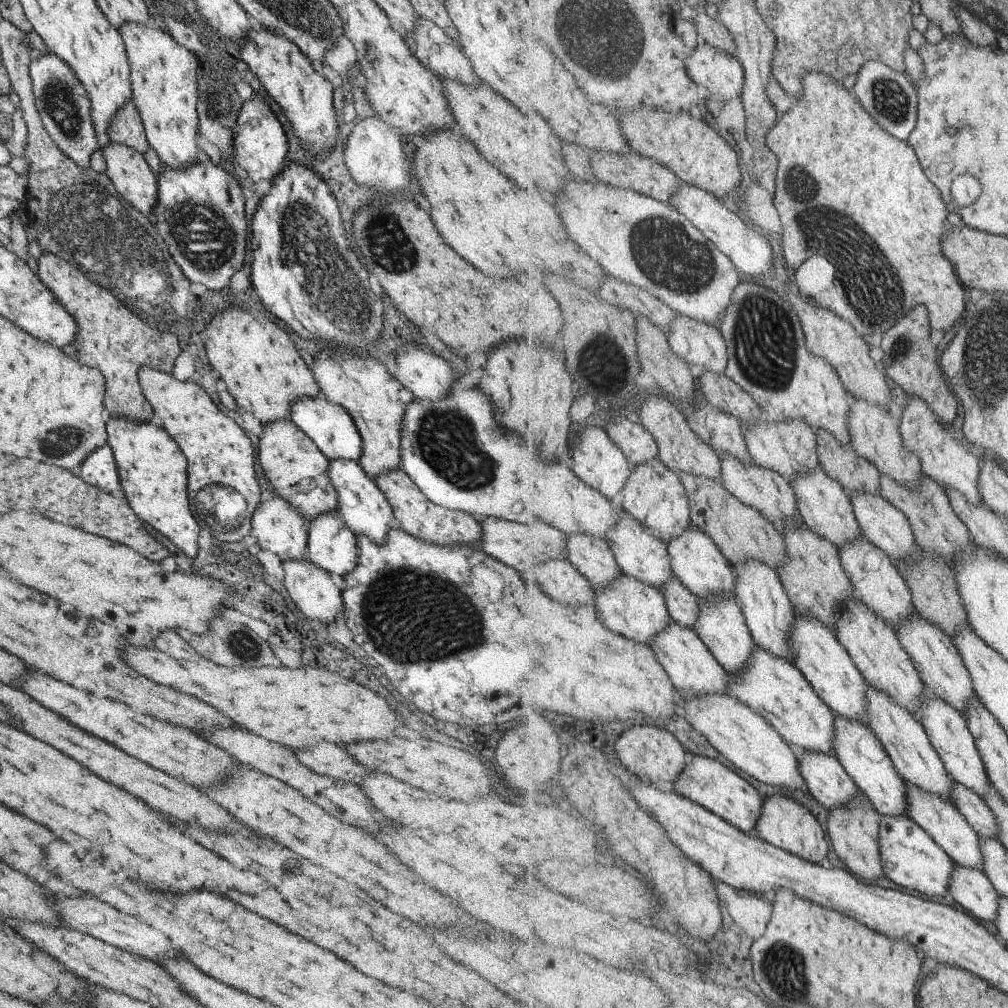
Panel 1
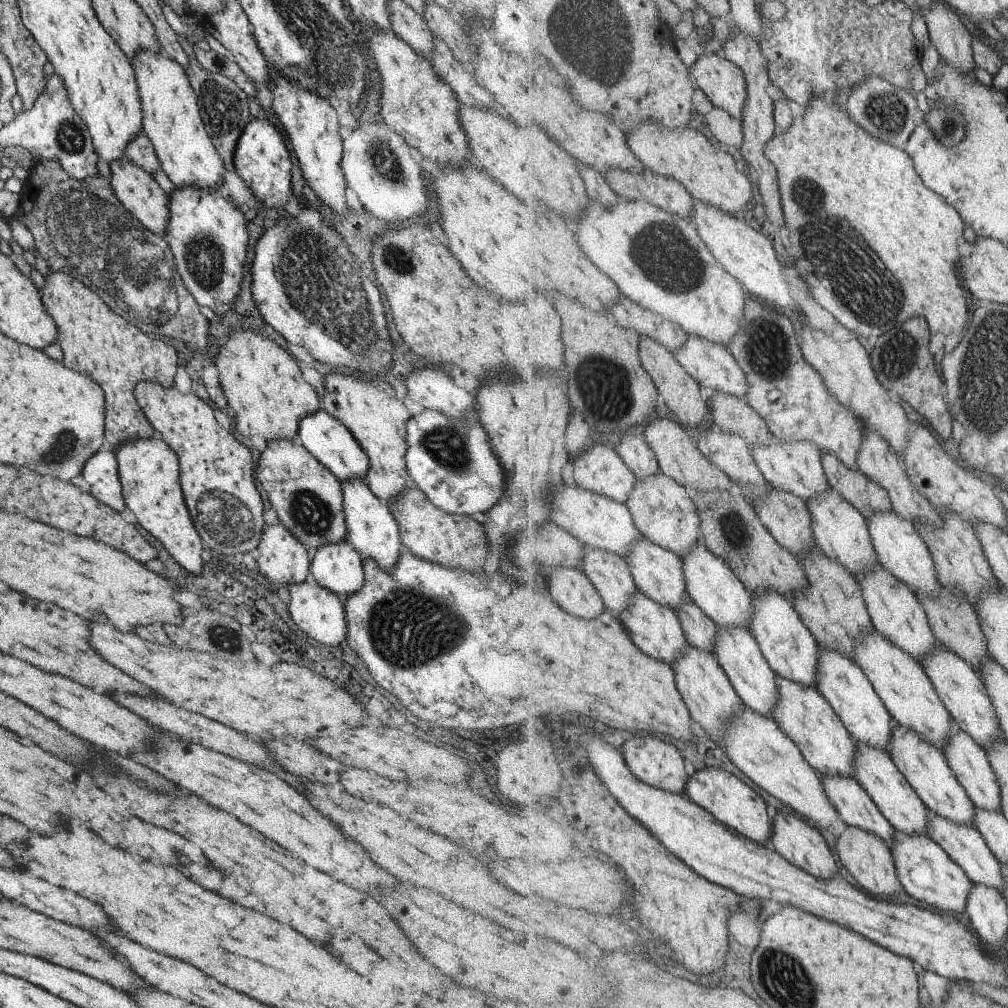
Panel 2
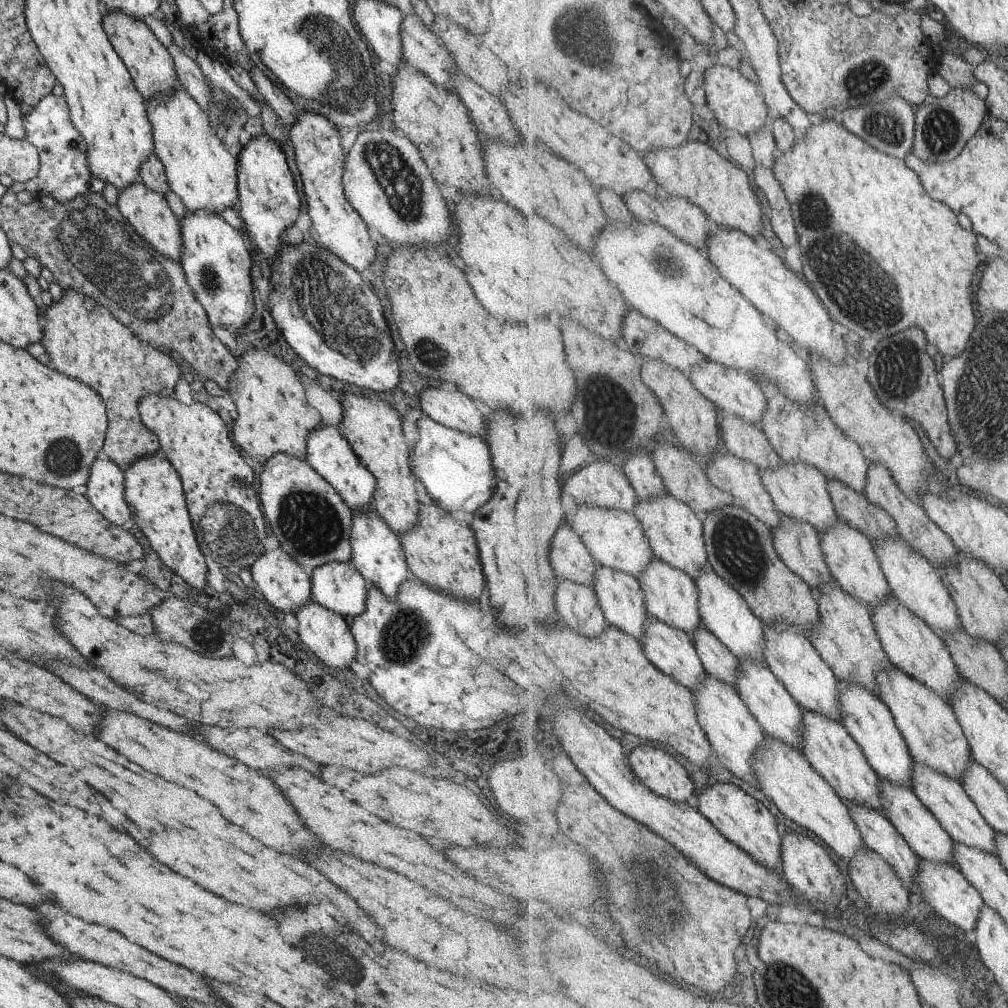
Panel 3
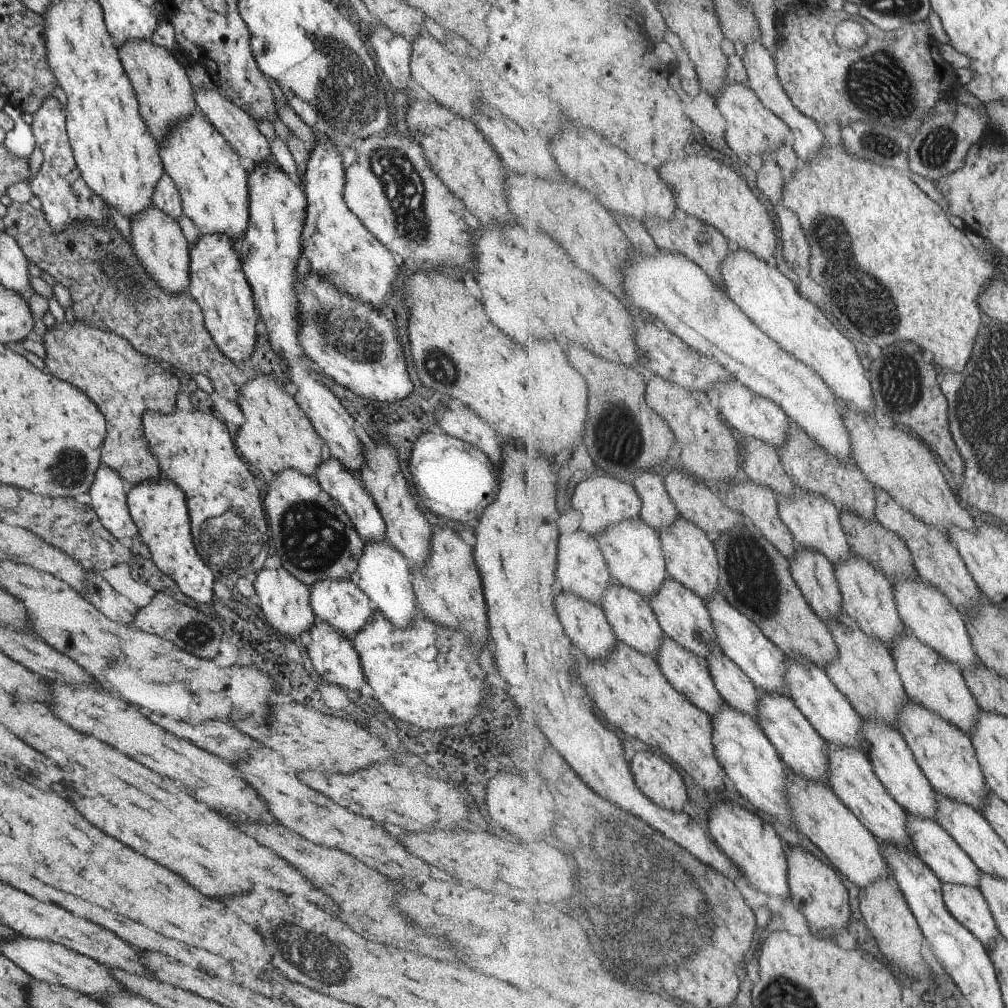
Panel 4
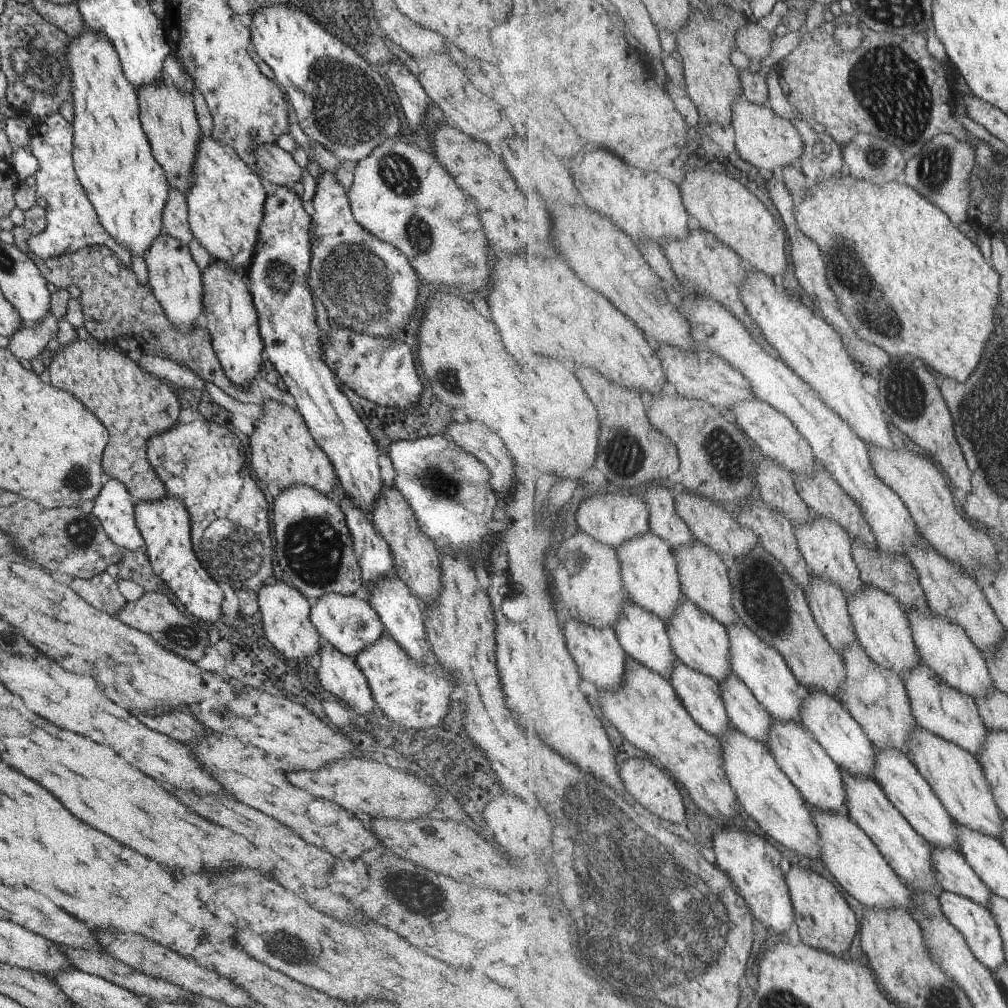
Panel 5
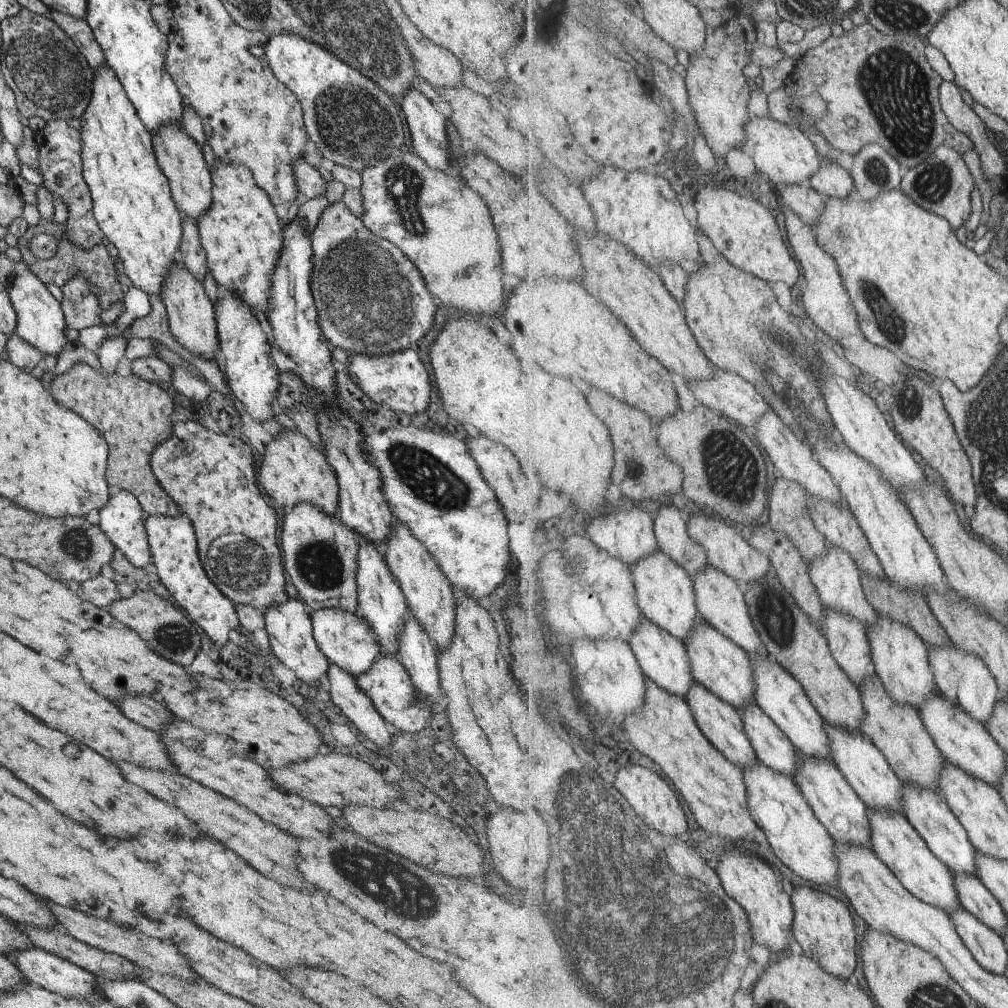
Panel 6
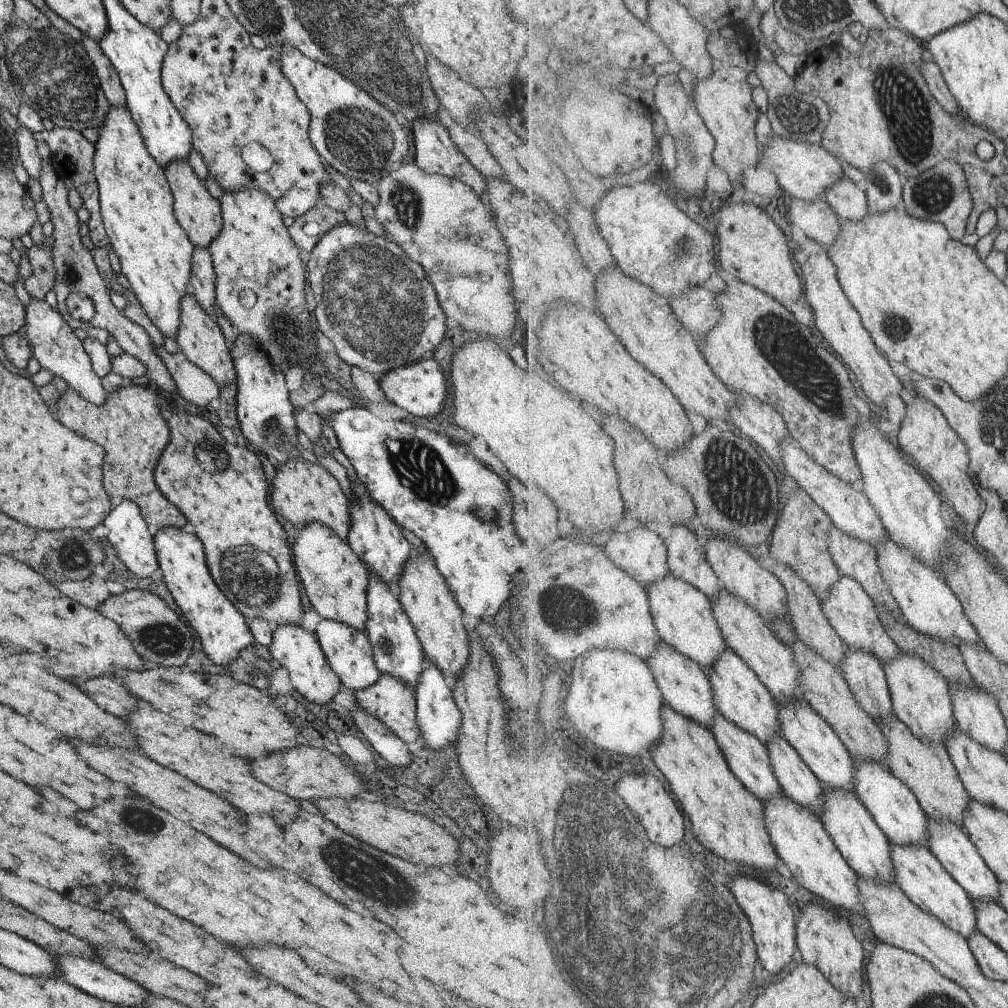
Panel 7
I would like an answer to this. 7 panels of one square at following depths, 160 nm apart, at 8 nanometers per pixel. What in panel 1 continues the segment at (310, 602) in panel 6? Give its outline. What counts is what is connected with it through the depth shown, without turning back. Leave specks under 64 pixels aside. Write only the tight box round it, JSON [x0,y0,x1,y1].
[257,418,337,530]

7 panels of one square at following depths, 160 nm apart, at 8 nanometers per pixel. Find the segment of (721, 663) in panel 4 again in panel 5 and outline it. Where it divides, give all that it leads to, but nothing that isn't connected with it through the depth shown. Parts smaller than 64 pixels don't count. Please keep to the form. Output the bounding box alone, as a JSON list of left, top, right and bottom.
[720,672,773,746]

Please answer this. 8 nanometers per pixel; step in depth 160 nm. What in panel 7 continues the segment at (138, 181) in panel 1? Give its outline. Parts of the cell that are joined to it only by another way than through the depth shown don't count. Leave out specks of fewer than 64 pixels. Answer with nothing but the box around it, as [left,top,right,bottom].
[175,291,236,387]

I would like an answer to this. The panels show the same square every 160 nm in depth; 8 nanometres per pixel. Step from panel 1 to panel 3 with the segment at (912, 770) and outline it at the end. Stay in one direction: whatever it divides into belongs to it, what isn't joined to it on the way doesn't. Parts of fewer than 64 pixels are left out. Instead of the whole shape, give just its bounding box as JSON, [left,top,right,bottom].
[912,761,997,855]

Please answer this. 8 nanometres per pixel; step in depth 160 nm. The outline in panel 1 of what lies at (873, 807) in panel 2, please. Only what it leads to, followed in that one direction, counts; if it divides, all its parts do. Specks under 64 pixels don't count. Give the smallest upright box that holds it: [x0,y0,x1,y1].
[800,751,861,808]

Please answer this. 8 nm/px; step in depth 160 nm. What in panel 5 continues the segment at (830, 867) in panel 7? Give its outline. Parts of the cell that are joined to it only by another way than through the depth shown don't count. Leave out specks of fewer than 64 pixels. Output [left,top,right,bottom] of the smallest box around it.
[720,726,821,860]

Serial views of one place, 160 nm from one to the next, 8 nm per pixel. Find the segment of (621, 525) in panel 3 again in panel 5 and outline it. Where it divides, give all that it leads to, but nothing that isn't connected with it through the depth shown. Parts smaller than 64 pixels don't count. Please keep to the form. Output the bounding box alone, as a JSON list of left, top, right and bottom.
[615,532,683,620]

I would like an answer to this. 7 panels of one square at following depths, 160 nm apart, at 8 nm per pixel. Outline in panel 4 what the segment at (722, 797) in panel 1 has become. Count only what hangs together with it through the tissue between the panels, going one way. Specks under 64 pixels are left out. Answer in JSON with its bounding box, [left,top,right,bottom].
[709,798,790,895]

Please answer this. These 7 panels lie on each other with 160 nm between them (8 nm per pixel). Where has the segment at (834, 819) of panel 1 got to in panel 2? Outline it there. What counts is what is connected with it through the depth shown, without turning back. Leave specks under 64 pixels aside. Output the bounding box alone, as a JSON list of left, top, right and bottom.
[835,825,903,899]

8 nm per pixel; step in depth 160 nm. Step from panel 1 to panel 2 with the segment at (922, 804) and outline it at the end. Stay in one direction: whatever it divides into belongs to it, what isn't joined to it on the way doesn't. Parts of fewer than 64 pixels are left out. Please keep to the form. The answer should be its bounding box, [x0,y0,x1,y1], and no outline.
[928,812,1004,894]

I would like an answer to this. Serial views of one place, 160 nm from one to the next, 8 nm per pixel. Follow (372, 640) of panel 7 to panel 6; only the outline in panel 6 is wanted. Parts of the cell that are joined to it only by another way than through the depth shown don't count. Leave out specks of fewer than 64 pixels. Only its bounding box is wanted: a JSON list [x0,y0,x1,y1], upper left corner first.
[356,534,408,656]

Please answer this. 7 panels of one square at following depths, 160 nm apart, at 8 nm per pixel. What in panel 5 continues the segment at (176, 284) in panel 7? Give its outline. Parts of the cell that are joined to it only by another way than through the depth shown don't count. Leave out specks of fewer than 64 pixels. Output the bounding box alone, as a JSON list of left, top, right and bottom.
[64,23,168,256]

